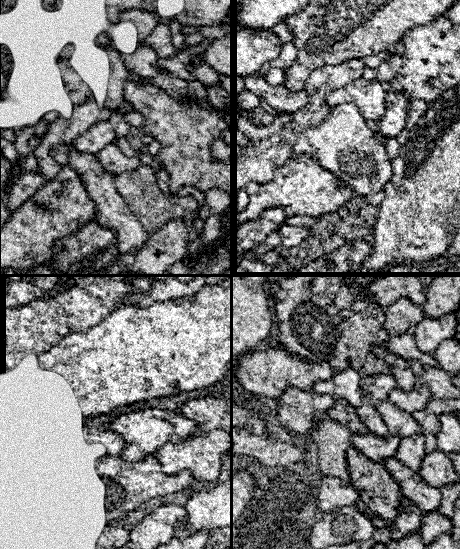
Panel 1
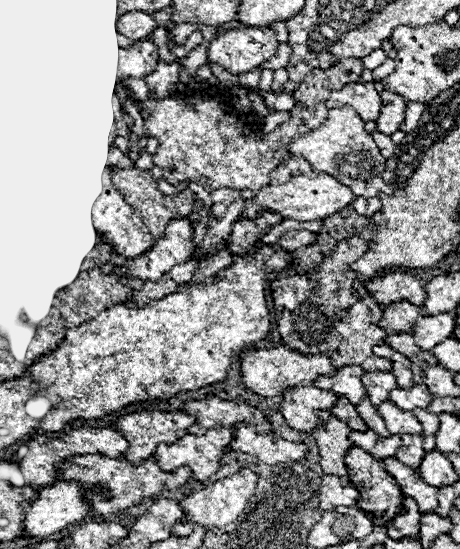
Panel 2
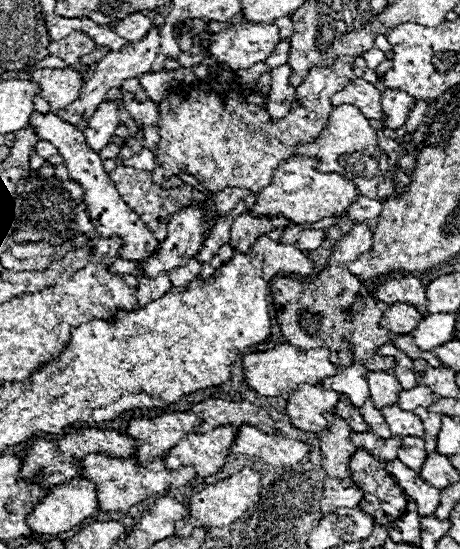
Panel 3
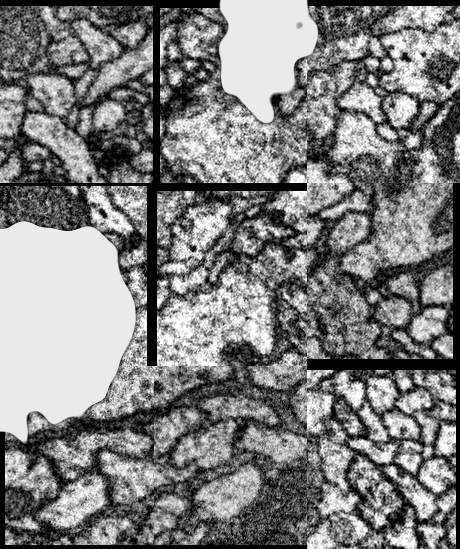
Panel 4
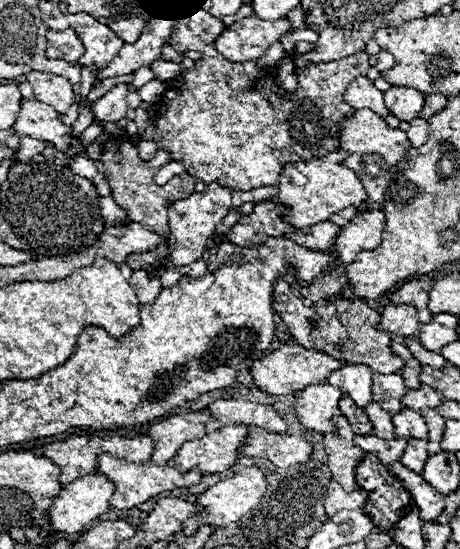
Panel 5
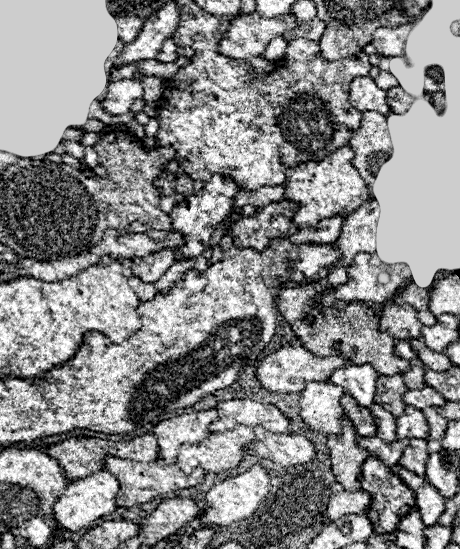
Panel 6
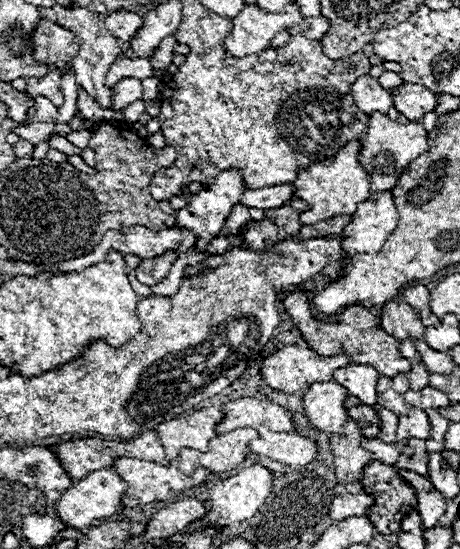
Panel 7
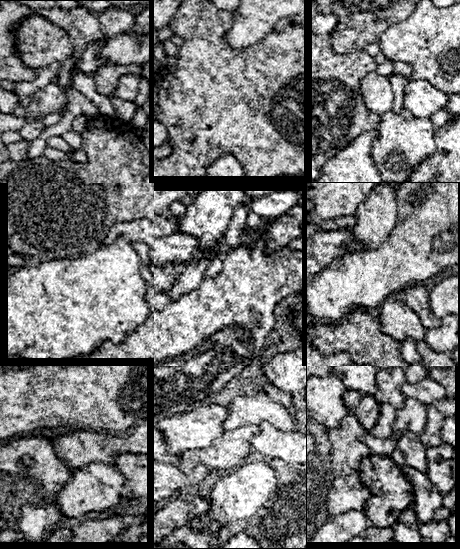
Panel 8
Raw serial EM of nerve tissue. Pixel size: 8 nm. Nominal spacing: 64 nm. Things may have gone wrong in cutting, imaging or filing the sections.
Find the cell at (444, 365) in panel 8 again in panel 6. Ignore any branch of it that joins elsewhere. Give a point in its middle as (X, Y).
(438, 362)

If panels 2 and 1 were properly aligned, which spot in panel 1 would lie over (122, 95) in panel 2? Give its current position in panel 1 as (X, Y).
(122, 94)

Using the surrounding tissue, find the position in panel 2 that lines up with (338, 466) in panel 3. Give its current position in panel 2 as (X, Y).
(338, 466)

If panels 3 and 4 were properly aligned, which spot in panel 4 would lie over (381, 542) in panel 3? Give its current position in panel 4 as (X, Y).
(377, 545)

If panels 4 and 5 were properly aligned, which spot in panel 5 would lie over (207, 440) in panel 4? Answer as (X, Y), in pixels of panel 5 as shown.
(207, 445)

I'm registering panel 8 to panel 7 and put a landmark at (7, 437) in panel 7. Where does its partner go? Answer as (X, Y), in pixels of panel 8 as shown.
(0, 430)

